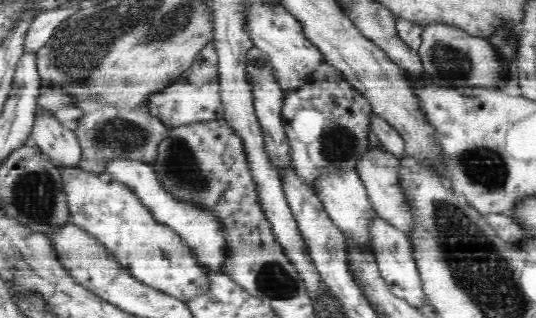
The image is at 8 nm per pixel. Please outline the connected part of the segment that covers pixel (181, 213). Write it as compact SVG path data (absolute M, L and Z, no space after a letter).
M114 158L106 164L105 173L110 174L116 180L129 186L147 206L154 215L154 218L162 224L171 226L182 240L193 248L197 258L202 262L207 270L212 273L225 273L227 262L231 259L231 242L223 218L220 218L217 210L211 206L203 206L185 198L174 196L168 188L162 184L162 179L157 175L152 163L136 161L126 158Z

